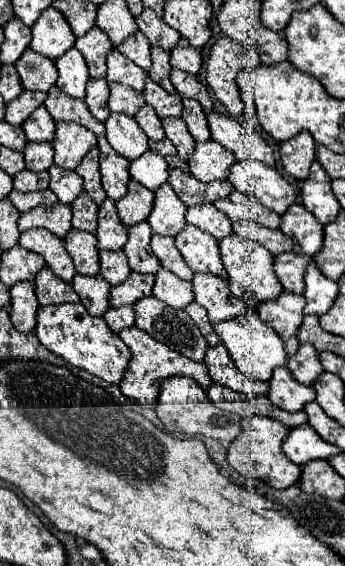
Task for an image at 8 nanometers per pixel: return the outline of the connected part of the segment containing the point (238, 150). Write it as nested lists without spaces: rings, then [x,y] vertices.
[[[218,113],[208,115],[208,127],[212,139],[220,143],[224,149],[228,149],[230,153],[234,153],[238,161],[256,159],[262,161],[264,165],[274,167],[274,153],[270,145],[260,137],[260,133],[250,131],[242,127],[236,119]]]

